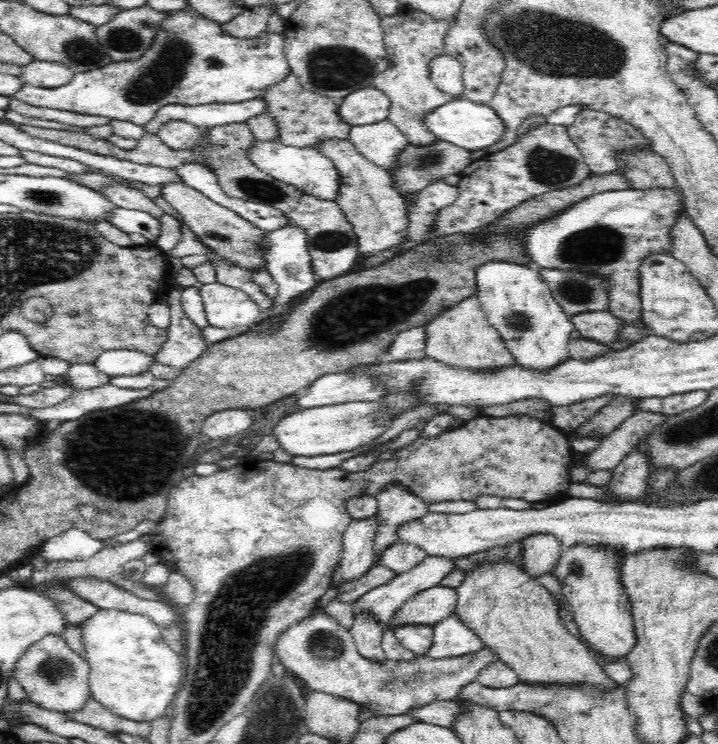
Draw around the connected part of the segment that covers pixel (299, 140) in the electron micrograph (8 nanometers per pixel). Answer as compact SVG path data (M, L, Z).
M292 71L279 83L273 84L262 96L267 102L264 113L276 121L282 143L298 148L312 147L326 139L348 139L351 124L338 116L338 104L327 96L310 96Z

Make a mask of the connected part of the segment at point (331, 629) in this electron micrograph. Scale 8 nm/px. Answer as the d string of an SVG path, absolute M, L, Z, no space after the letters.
M316 608L306 618L282 631L274 644L274 653L278 662L287 669L288 674L302 679L308 687L316 692L324 692L330 696L350 699L361 708L371 710L377 716L398 716L409 714L414 708L422 708L434 701L452 701L472 682L477 681L483 668L499 661L492 649L484 646L480 652L466 656L432 659L417 657L412 661L396 661L387 659L384 662L364 659L358 653L351 631L342 627L338 620L332 618L322 608Z

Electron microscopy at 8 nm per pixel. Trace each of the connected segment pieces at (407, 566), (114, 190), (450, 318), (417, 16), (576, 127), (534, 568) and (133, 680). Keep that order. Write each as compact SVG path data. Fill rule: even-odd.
M398 541L381 552L379 564L400 574L412 570L426 557L426 551L422 550L419 546Z
M111 185L110 187L105 187L104 195L116 207L138 210L158 219L165 214L152 199L134 188Z
M478 295L469 296L460 304L446 308L425 324L425 353L428 357L460 369L499 369L516 364L514 356L504 345L502 335L490 326Z
M401 7L396 14L381 17L380 20L380 26L384 29L388 68L373 78L372 87L388 96L391 102L388 119L414 145L431 145L438 139L424 126L423 118L437 106L458 98L436 88L430 78L430 64L436 56L444 55L444 38L451 24L452 20L434 20L429 14L409 7Z
M584 109L578 112L574 124L567 127L567 133L580 149L592 175L608 175L614 173L615 169L619 169L618 153L651 149L650 141L637 128L621 118L594 109Z
M534 533L521 542L523 571L532 578L552 573L556 568L563 546L560 539L550 533Z
M99 610L81 625L85 660L90 666L92 696L117 716L137 722L160 719L181 689L185 668L180 654L168 646L160 627L147 616Z

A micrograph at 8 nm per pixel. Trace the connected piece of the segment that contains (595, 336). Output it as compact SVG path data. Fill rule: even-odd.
M609 311L576 314L570 317L570 321L582 337L600 341L605 345L619 340L619 328L625 323Z

